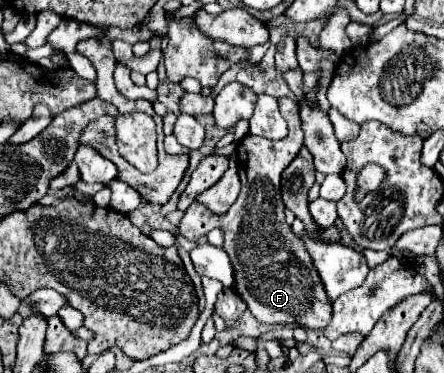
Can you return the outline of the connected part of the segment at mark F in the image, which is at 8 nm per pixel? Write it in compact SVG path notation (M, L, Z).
M279 98L279 112L287 120L289 134L283 140L265 140L261 136L243 136L241 142L237 144L237 158L239 158L239 176L241 176L241 194L237 202L225 212L225 214L213 214L209 208L205 208L199 202L193 202L187 210L185 216L181 218L177 232L189 240L189 236L205 236L205 226L213 226L223 230L223 248L229 252L233 268L235 268L235 278L237 278L237 294L247 302L247 308L251 314L265 324L299 324L305 328L325 328L331 316L331 302L327 300L327 294L323 290L321 278L303 246L299 236L291 232L291 226L285 222L285 206L281 202L281 192L279 192L279 180L281 172L285 166L291 164L291 160L297 156L299 148L303 146L303 136L301 136L301 120L297 120L297 104L291 98Z

